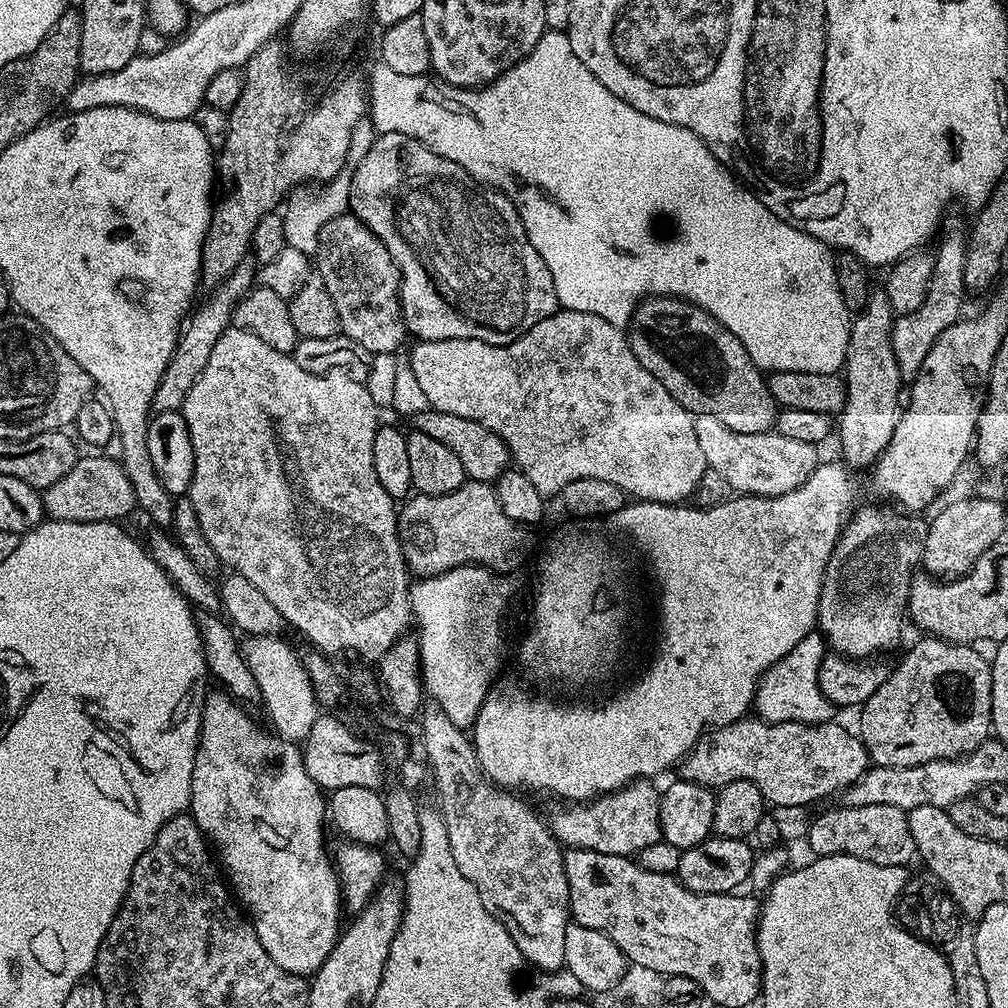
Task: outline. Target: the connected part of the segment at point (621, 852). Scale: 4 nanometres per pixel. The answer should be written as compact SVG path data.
M645 779L625 784L617 792L601 794L587 802L572 802L560 806L550 820L550 831L565 849L581 848L598 854L635 857L661 843L660 797L655 783Z

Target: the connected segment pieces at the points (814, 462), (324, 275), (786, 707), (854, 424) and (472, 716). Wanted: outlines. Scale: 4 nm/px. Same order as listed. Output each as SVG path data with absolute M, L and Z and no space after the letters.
M697 416L694 419L694 434L698 434L698 446L702 446L702 454L706 458L709 469L714 473L717 472L726 483L732 488L737 488L735 491L740 494L747 494L750 496L781 496L790 490L794 490L798 486L802 486L807 480L811 479L814 472L816 472L818 465L821 463L822 457L819 456L817 445L810 442L794 442L794 438L786 438L785 436L777 434L775 431L763 432L762 434L742 434L727 428L722 422L718 422L718 418L713 416Z
M347 212L324 223L322 230L319 231L314 266L317 275L325 283L330 298L334 300L343 335L358 342L373 356L390 354L399 348L404 336L407 337L408 334L407 325L404 325L401 320L400 272L390 257L390 252L386 250L385 244L362 221Z
M813 632L795 647L784 660L767 670L756 690L756 710L761 719L772 724L784 724L786 721L798 721L813 726L829 723L834 706L822 694L819 682L819 670L826 658L826 642L823 635Z
M880 290L869 295L868 303L855 313L850 324L848 355L842 365L846 399L844 411L838 416L838 436L840 432L843 463L852 470L871 469L880 460L902 415L900 367L892 349L893 323L894 313L888 304L888 293Z
M463 564L460 568L450 568L437 576L425 576L417 579L410 588L410 612L416 618L416 624L420 627L420 636L418 635L418 647L420 649L420 670L422 673L422 684L428 692L431 699L446 714L446 718L450 718L450 722L454 722L454 726L468 730L476 720L478 710L482 706L482 702L488 697L488 689L494 683L496 672L496 648L500 648L504 644L504 636L500 633L500 619L504 616L504 603L508 600L508 588L503 584L499 575L493 574L489 569L479 567L475 564Z

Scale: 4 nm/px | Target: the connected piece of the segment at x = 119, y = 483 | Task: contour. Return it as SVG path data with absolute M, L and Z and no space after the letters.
M108 454L81 455L76 465L68 471L58 482L49 488L43 489L45 513L51 519L65 520L89 524L90 522L123 521L123 516L128 516L136 508L134 486L130 486L130 478L126 478L126 470L119 459L104 456Z

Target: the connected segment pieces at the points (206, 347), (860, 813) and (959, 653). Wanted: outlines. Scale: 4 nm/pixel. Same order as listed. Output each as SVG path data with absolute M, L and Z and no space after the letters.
M248 258L241 260L234 271L229 272L227 278L216 285L211 293L211 296L213 295L212 304L204 305L198 312L193 311L187 317L174 354L168 360L166 370L158 382L158 388L152 399L152 407L156 412L175 412L183 409L186 394L190 394L194 382L198 382L202 370L206 370L206 362L210 362L210 354L213 352L218 338L222 338L222 334L227 328L233 327L233 308L241 298L252 291L257 276L257 265Z
M839 806L832 808L829 812L824 812L808 828L808 844L812 847L812 856L819 858L822 856L853 856L854 858L863 858L872 860L875 864L894 864L897 866L907 865L907 860L911 856L917 855L916 843L912 840L910 834L910 822L908 821L908 812L898 806L858 806L849 808Z
M924 638L920 640L901 660L896 668L896 673L889 675L881 684L880 689L862 705L864 712L860 716L860 728L858 735L868 749L868 755L873 765L881 768L905 768L906 766L918 766L919 764L929 764L935 760L955 760L963 758L976 751L985 740L989 739L993 731L992 726L992 665L980 652L975 652L975 647L964 642L949 642L939 638Z

